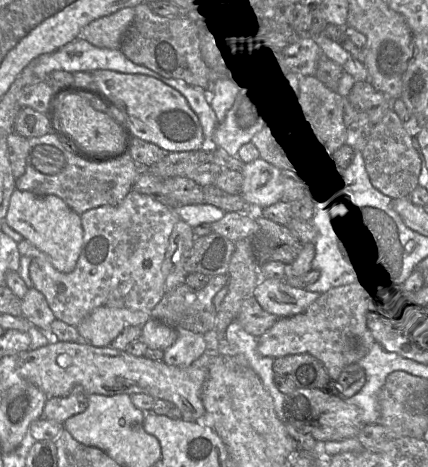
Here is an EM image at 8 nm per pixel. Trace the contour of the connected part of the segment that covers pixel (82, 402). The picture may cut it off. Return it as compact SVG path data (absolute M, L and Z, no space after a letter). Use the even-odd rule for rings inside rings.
M74 391L66 397L47 398L42 418L63 424L68 418L84 412L88 407L88 395Z

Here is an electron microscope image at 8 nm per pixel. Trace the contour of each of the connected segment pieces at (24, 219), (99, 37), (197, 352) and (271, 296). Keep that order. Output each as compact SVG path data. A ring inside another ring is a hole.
M15 189L11 195L6 223L20 233L36 249L45 253L56 270L70 273L74 270L81 253L83 228L80 215L55 195L36 195Z
M134 7L122 8L83 27L79 38L99 48L118 49L124 34L134 20L134 16Z
M176 329L178 336L172 346L164 350L163 362L169 366L188 367L207 349L204 334Z
M261 279L254 298L268 313L285 318L304 312L321 293L294 288L282 279Z

